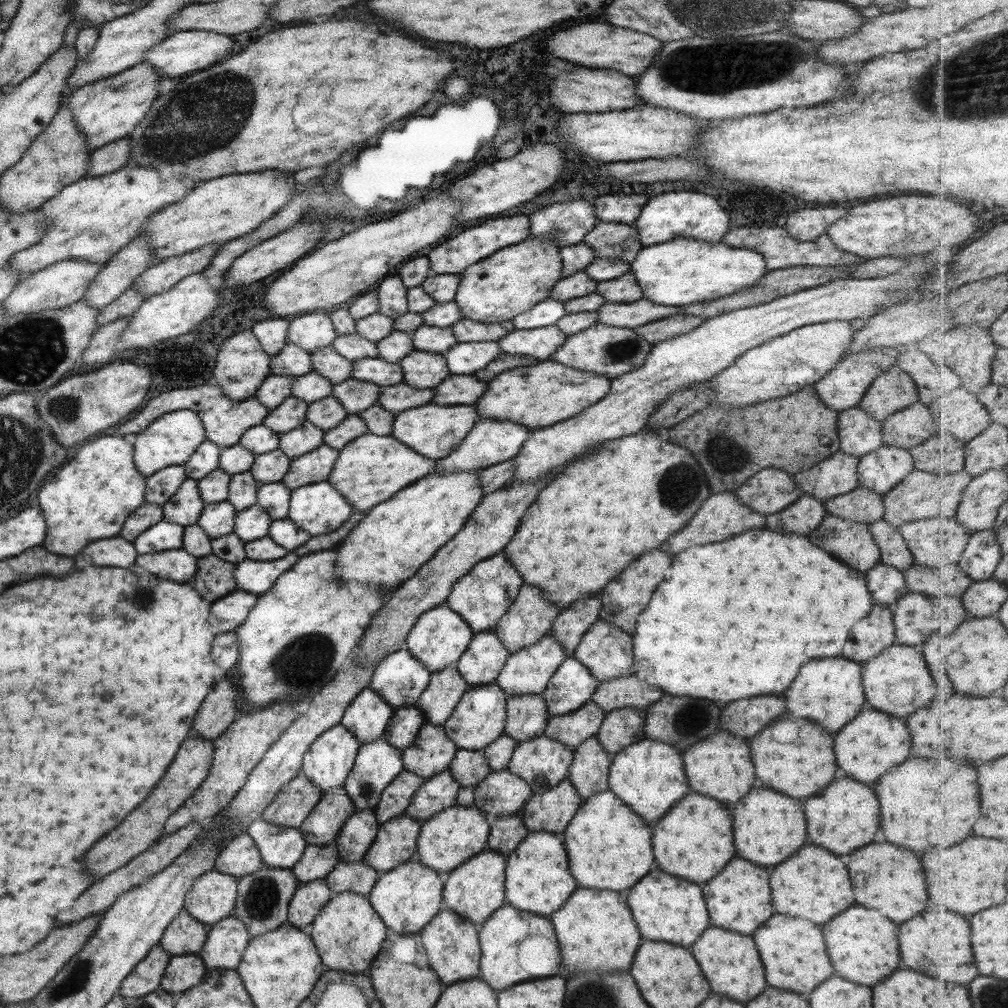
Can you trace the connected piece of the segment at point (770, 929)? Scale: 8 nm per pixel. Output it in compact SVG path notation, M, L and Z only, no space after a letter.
M775 914L755 930L753 942L765 968L765 980L773 988L803 994L811 992L819 982L827 980L833 974L833 966L829 964L821 930L803 918L791 920L781 914Z

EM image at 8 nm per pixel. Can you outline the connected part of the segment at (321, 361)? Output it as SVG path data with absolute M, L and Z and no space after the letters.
M331 346L317 348L310 354L311 371L327 378L331 384L343 382L351 376L352 362L336 354Z

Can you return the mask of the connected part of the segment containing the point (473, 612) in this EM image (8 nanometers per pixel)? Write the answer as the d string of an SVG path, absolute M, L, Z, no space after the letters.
M501 552L477 562L466 576L459 578L445 598L444 604L469 625L473 634L493 630L523 584L519 574Z

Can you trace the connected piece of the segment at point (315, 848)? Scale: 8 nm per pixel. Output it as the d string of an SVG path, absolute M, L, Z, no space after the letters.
M306 845L301 858L291 867L291 873L299 885L322 879L339 863L339 855L333 845Z

